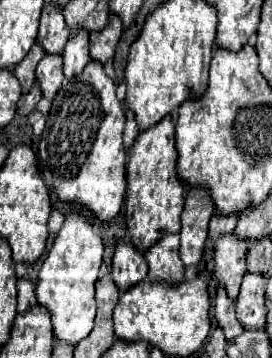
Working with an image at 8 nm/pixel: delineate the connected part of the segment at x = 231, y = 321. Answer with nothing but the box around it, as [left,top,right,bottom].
[215,284,245,342]

